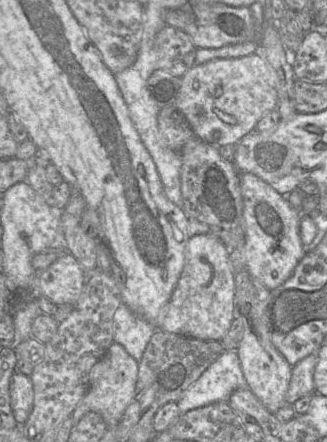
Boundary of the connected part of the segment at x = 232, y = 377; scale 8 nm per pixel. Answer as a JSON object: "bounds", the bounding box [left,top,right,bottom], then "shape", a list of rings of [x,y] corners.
{"bounds":[176,351,247,414],"shape":[[[223,351],[176,402],[184,414],[215,402],[228,402],[235,390],[247,387],[237,351]]]}

